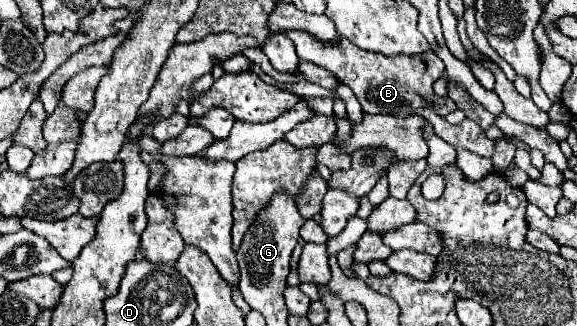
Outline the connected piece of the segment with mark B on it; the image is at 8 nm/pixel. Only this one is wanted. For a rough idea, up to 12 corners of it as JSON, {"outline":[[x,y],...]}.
{"outline":[[284,34],[300,60],[350,86],[364,112],[410,116],[456,110],[432,84],[444,64],[422,56],[382,56],[346,38],[322,42]]}

